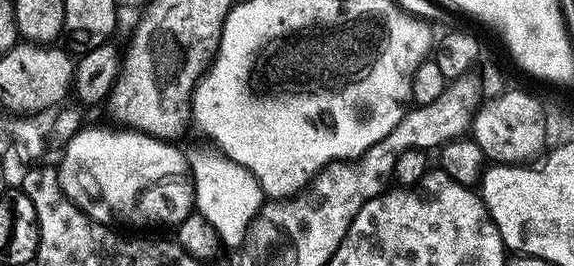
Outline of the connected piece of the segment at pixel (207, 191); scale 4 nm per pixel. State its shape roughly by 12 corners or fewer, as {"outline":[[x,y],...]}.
{"outline":[[198,149],[197,214],[241,248],[263,204],[256,177]]}

